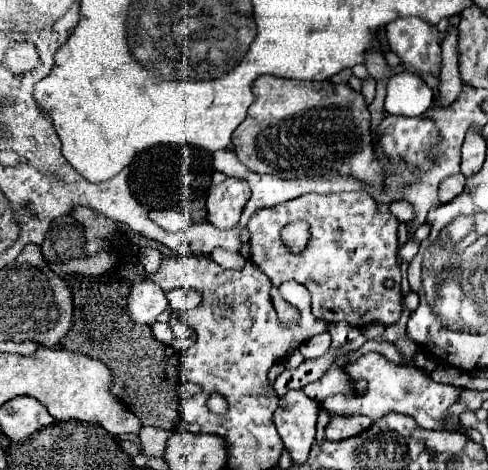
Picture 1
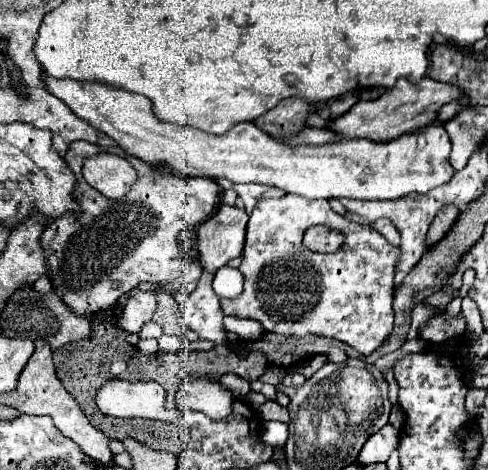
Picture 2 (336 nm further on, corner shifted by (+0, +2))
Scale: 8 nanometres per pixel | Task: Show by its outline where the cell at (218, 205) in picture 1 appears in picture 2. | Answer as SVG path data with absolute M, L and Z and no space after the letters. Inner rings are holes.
M222 204L216 216L198 228L198 252L202 270L216 274L218 268L242 256L248 214L242 208Z

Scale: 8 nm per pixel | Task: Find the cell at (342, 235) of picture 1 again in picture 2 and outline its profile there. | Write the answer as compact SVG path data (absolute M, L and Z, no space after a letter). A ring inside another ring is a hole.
M286 194L278 200L260 200L254 212L250 214L244 260L240 272L244 274L244 290L236 298L220 298L220 306L228 316L240 316L258 320L264 332L274 332L284 338L304 338L308 334L336 338L360 354L374 352L394 328L394 264L398 262L400 250L388 240L360 224L348 222L344 216L336 214L328 200L306 200L302 196ZM324 224L344 232L346 244L336 254L318 254L302 246L302 236L308 226ZM312 294L318 294L316 304L312 306Z

